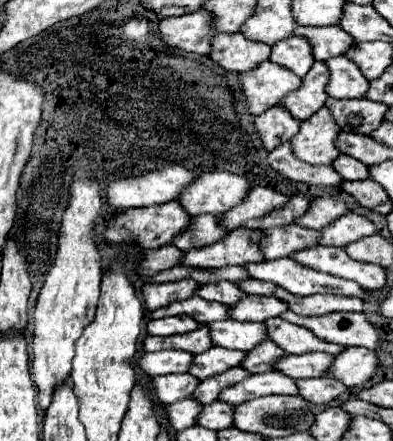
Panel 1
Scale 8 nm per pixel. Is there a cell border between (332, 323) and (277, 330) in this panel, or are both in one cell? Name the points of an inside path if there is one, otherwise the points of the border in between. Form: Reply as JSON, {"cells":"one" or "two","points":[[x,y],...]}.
{"cells":"two","points":[[279,317],[281,320],[288,321],[288,323],[308,329],[319,340],[341,345],[343,348]]}

